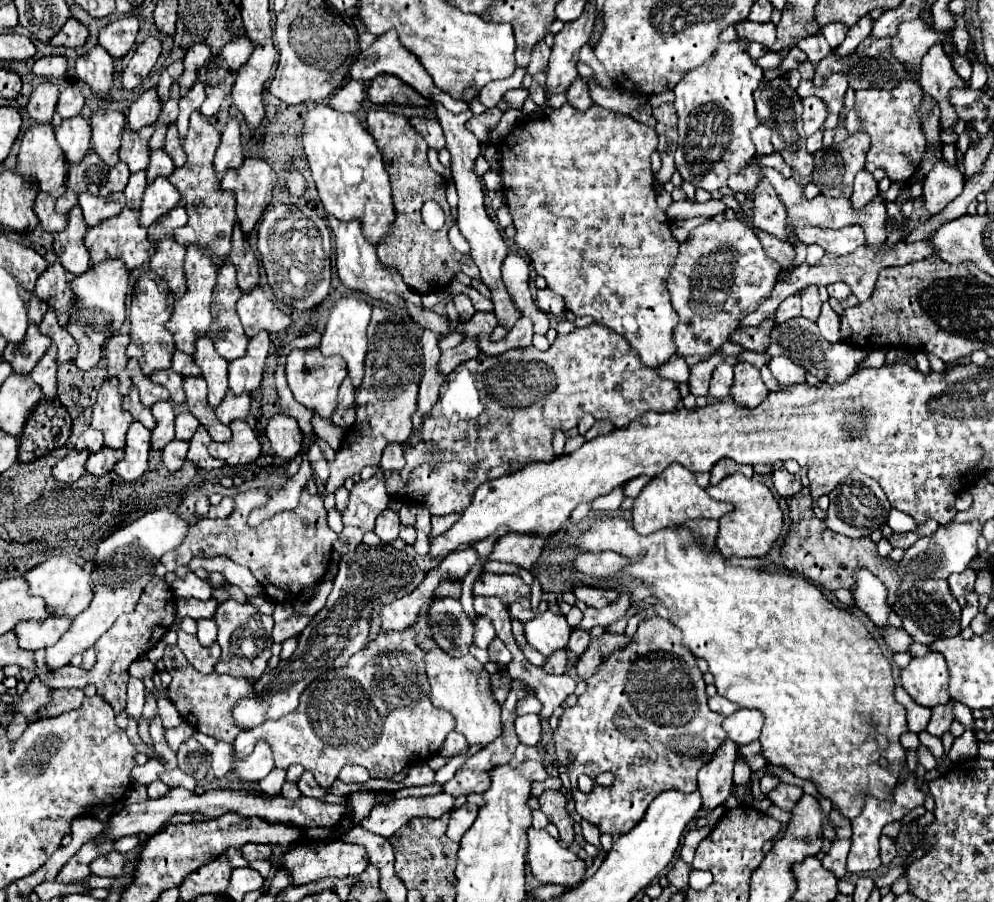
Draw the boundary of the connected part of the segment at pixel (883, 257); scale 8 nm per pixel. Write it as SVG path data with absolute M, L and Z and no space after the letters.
M920 241L916 243L898 243L894 247L888 247L886 243L880 247L880 249L872 249L872 247L866 247L866 249L856 249L854 253L850 255L836 255L836 259L832 259L832 253L824 255L816 265L808 265L808 263L802 263L800 267L796 267L794 271L786 273L786 279L778 281L774 291L772 291L772 297L768 301L764 301L760 305L760 309L756 309L756 313L750 313L746 315L742 321L740 321L740 327L750 327L750 325L760 325L764 319L768 319L768 315L774 315L778 305L792 293L798 293L802 287L806 285L816 285L816 287L828 287L830 283L836 283L836 281L844 281L846 285L852 287L854 295L858 297L858 301L866 301L870 295L872 295L872 289L874 289L874 283L878 279L878 273L884 269L884 267L902 267L906 263L912 263L916 259L924 259L924 257L930 257L930 255L936 255L932 253L932 247L928 245L922 245Z

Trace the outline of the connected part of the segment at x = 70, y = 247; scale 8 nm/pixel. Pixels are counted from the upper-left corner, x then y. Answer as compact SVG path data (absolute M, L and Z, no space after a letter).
M76 205L68 213L68 227L60 233L54 233L54 251L58 255L58 261L72 275L80 275L90 267L88 249L82 241L86 227L88 225L82 219L82 209L80 205Z

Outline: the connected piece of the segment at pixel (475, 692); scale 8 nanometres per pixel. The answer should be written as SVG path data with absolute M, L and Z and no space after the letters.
M420 633L420 635L416 635L416 641L424 653L432 705L446 709L454 715L456 731L462 733L470 745L476 745L476 743L488 745L490 741L494 741L502 733L500 703L492 695L490 673L484 669L484 665L480 665L476 659L474 659L474 665L468 663L470 657L464 657L464 659L450 657L440 647L436 647L428 635Z

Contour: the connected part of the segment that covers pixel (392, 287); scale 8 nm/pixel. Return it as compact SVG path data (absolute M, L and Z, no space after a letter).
M326 215L326 221L334 233L336 269L338 269L338 277L344 283L344 287L348 287L352 291L360 291L372 299L382 299L394 307L404 307L404 299L420 305L420 293L408 289L408 285L402 281L402 275L396 269L388 269L380 263L380 259L376 255L376 247L372 247L372 243L362 233L360 221L352 219L352 221L344 223L332 215Z

